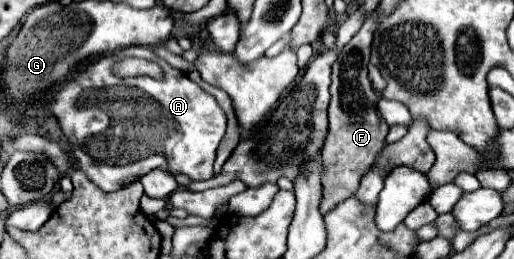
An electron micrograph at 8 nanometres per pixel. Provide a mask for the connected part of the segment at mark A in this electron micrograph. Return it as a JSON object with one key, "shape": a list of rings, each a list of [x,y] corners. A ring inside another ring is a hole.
{"shape":[[[130,46],[122,52],[100,56],[88,68],[68,76],[68,80],[54,92],[50,110],[72,142],[76,164],[104,192],[114,192],[130,182],[136,182],[152,168],[166,168],[174,174],[186,174],[190,180],[208,180],[214,176],[212,164],[216,160],[216,148],[226,132],[226,116],[216,100],[194,84],[184,72],[172,68],[166,60],[158,58],[150,48],[144,46]],[[128,56],[146,58],[160,64],[164,70],[164,80],[150,80],[150,76],[116,76],[114,66]]]}

